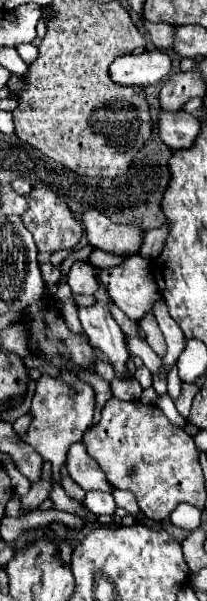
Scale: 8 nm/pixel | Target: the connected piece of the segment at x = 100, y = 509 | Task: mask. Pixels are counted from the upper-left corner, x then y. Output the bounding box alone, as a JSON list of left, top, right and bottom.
[84,491,116,515]

